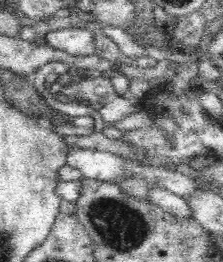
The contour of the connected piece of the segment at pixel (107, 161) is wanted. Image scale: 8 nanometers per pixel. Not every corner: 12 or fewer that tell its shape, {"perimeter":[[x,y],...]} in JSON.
{"perimeter":[[72,149],[68,165],[84,178],[112,180],[124,170],[118,155]]}

